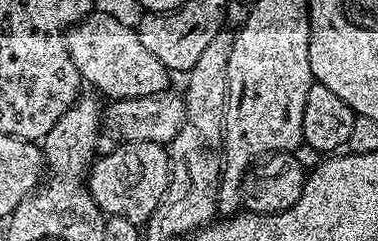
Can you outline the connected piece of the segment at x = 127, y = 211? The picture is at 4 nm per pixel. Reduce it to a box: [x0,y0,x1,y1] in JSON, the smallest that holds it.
[86,142,171,225]

